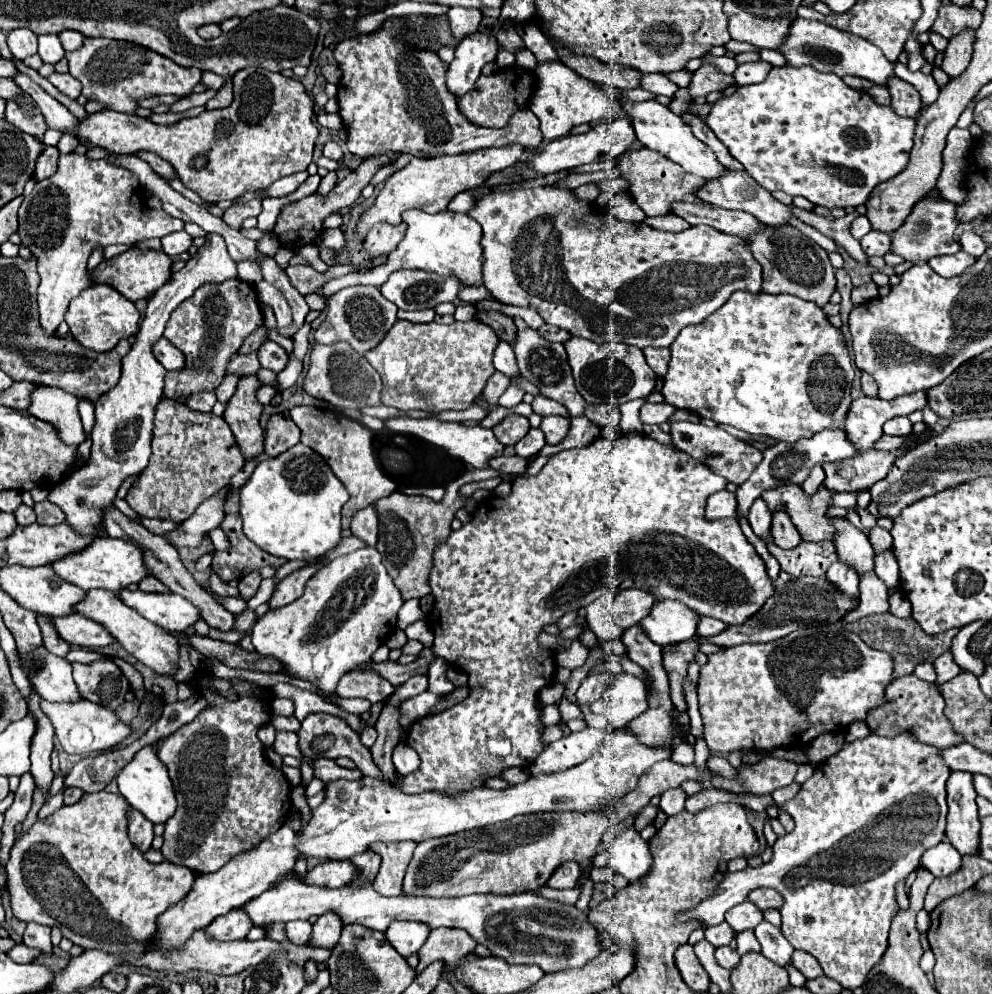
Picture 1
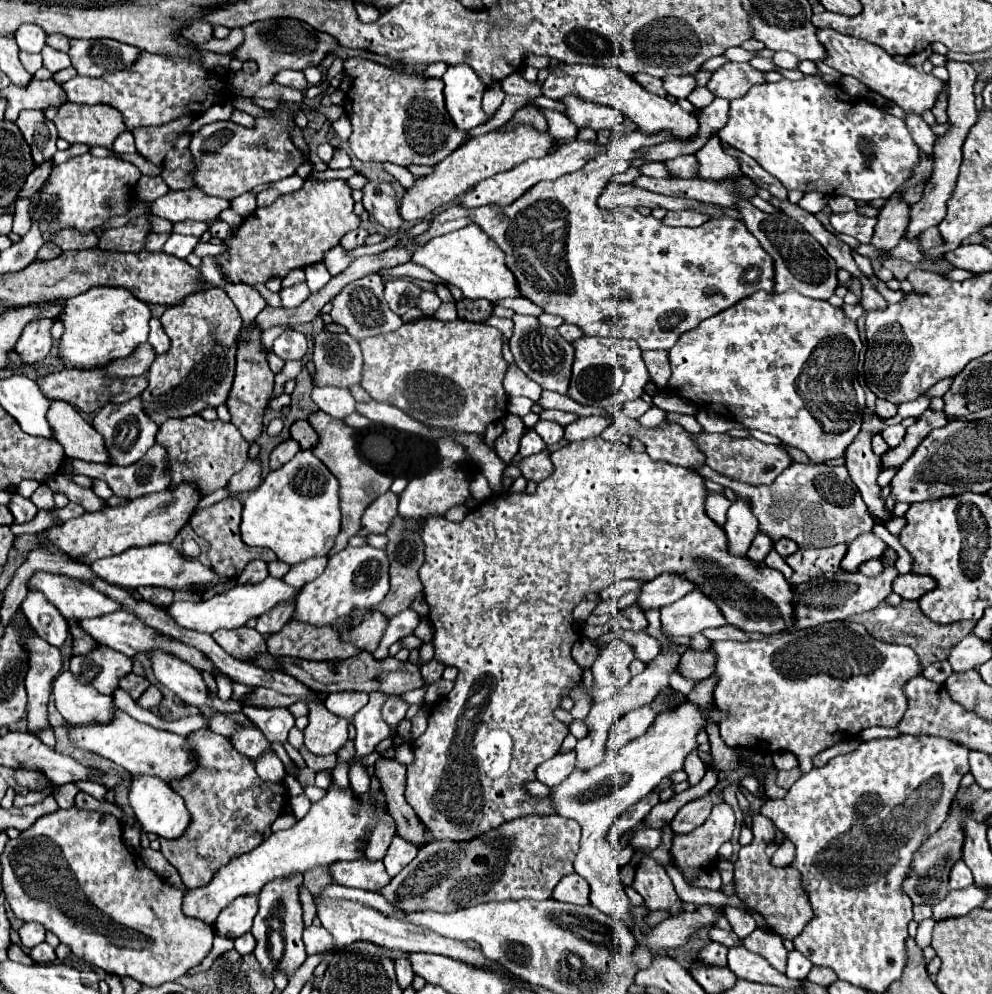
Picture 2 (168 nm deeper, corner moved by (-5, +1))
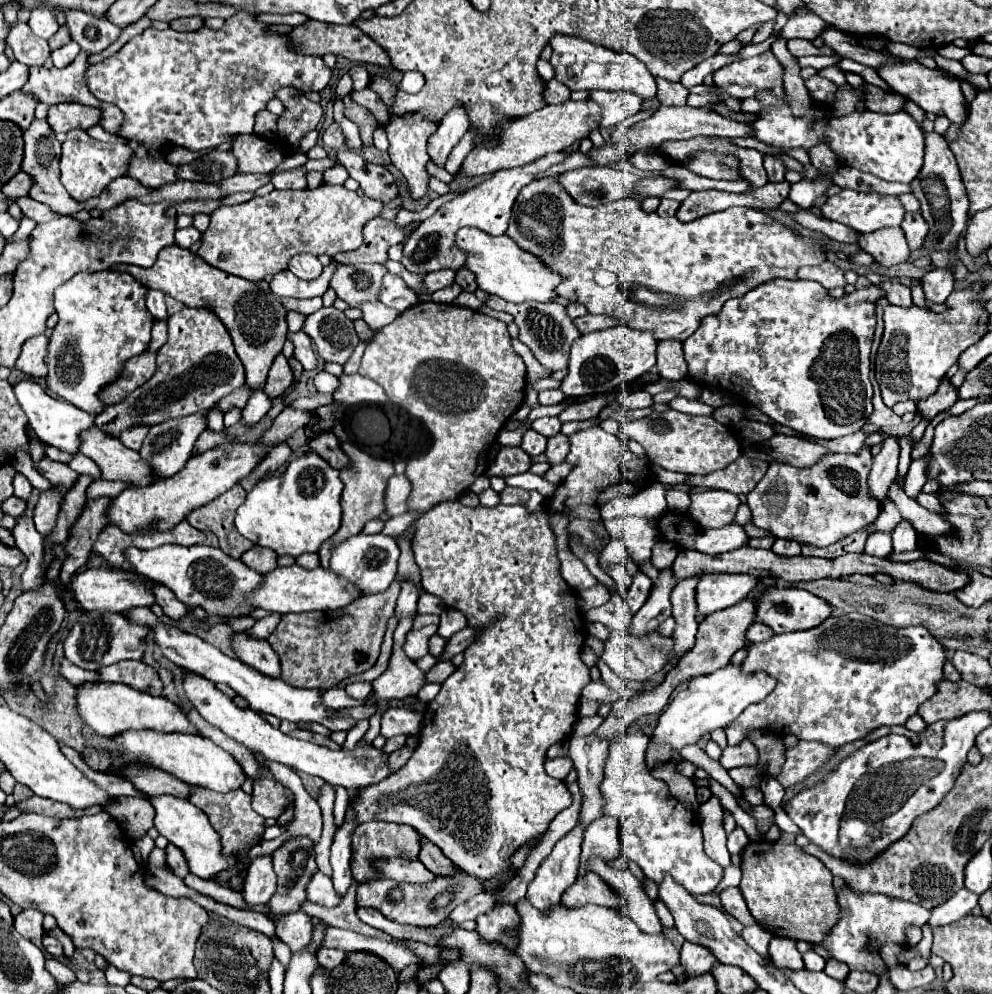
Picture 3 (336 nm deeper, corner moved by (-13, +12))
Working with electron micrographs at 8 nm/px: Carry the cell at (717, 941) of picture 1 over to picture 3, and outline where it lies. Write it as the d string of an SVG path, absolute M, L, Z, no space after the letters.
M688 942L682 944L680 962L682 962L682 966L684 966L686 978L700 976L700 974L712 970L712 966L716 964L716 962L712 960L712 952L700 948L698 944L688 944Z

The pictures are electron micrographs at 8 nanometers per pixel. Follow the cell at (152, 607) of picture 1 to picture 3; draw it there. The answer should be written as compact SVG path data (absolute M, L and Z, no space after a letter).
M298 564L288 566L288 568L276 568L264 576L264 584L258 588L256 594L248 598L248 604L254 608L264 608L272 610L278 614L300 614L300 612L314 612L314 610L342 610L348 604L352 604L360 592L342 576L324 570L324 568L314 568L306 570Z

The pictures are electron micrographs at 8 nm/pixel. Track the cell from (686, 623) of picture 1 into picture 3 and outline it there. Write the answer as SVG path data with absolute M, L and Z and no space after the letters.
M704 574L696 588L698 612L708 616L744 600L758 584L750 574Z

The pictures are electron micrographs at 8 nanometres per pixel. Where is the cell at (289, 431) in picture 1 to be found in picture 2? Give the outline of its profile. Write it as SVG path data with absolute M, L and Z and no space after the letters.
M286 439L286 441L278 443L278 445L274 447L274 451L270 453L270 469L282 467L282 465L288 463L298 451L300 451L300 445L298 445L298 441L294 441L294 439Z

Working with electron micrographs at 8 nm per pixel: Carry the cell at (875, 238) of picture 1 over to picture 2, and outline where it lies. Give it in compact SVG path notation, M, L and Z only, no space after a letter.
M902 237L900 243L898 243L894 249L890 249L890 255L896 257L896 259L910 261L910 263L916 263L916 261L920 261L920 259L924 257L924 255L920 253L918 245L916 245L914 241L910 241L908 237Z

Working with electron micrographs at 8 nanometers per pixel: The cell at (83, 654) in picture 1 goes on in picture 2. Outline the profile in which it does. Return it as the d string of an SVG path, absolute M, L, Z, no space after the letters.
M18 609L12 615L10 625L18 627L18 631L20 631L20 645L24 647L24 651L28 655L28 673L26 673L26 681L24 681L26 693L28 693L28 733L36 735L36 733L40 733L40 731L50 727L50 723L48 723L48 701L50 701L50 693L52 693L52 679L62 671L64 657L62 657L58 647L52 647L40 635L36 635L36 631L32 629L32 625L26 619L22 609Z

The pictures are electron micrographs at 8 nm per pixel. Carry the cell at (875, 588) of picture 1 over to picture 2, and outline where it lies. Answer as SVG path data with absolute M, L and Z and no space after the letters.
M870 559L868 563L860 565L860 573L868 577L878 577L882 571L884 571L884 565L880 563L880 559Z

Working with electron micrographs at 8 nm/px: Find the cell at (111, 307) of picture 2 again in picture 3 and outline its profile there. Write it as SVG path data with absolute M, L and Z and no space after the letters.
M116 270L78 272L56 288L54 308L58 324L52 330L44 358L48 366L46 390L84 412L102 414L104 402L98 398L100 390L120 376L126 360L138 356L150 344L154 318L144 304L144 296L144 284L132 274Z

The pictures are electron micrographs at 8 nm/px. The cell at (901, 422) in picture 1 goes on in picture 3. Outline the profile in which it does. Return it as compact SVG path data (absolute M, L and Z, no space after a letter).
M890 436L882 442L882 450L874 456L874 464L868 476L868 492L878 502L886 498L888 488L898 474L898 454L898 436Z

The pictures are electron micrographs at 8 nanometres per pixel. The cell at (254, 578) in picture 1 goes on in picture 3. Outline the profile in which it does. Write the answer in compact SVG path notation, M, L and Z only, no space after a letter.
M252 546L248 552L244 552L240 556L240 560L256 570L258 574L266 574L270 572L272 568L276 568L276 554L270 550L270 548L260 548L260 546Z

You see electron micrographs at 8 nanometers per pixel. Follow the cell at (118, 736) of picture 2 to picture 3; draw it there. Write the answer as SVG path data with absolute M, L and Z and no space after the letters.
M144 730L144 732L124 732L124 736L116 736L112 740L130 754L146 754L156 768L174 774L176 778L180 778L190 786L202 786L214 792L230 792L238 790L246 780L240 764L226 750L222 750L220 746L202 736L160 734Z

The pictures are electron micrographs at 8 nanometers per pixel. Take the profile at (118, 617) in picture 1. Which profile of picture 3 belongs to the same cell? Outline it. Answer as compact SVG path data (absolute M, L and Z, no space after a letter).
M186 674L184 678L184 690L194 708L200 712L204 720L220 728L224 734L234 738L236 742L244 744L252 752L264 754L264 758L280 762L284 766L290 766L298 772L306 772L312 776L320 776L332 786L344 786L348 790L352 788L364 788L370 784L378 784L380 780L386 780L392 770L388 766L388 754L384 754L378 748L352 748L352 750L328 750L324 746L316 746L312 742L296 740L286 734L282 734L278 728L270 726L266 720L262 720L254 710L238 708L228 696L224 696L210 680L198 676L198 674Z

